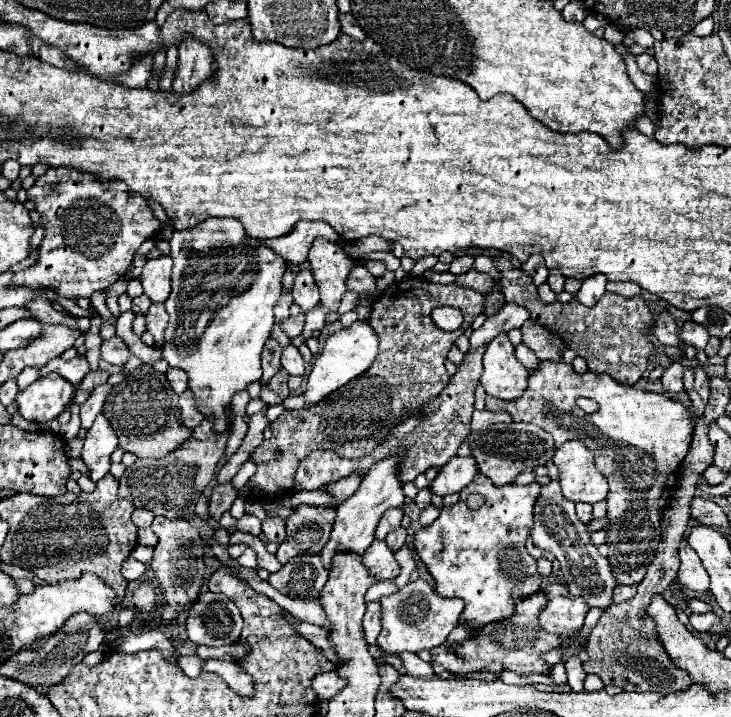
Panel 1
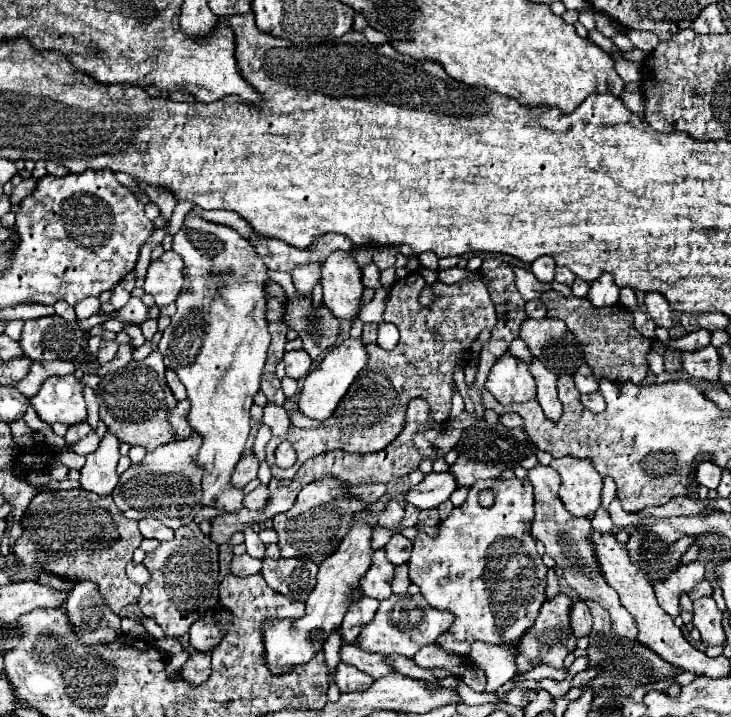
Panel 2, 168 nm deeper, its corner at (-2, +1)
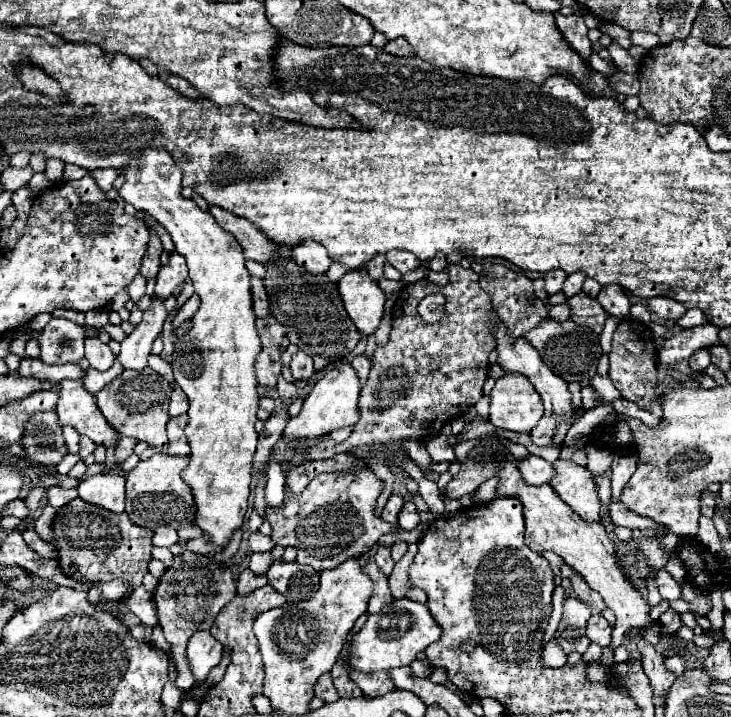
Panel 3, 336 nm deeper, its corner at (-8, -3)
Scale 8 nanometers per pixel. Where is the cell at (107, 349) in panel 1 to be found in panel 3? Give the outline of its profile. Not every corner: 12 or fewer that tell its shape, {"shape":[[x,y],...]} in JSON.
{"shape":[[87,339],[85,359],[97,371],[115,363],[109,345]]}

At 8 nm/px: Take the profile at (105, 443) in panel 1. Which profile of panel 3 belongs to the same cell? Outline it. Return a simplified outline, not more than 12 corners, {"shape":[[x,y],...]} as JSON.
{"shape":[[87,477],[77,487],[87,503],[121,513],[125,477]]}

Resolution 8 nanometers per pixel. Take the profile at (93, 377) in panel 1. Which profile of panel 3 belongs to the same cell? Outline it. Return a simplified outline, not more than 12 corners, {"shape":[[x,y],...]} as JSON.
{"shape":[[153,295],[143,321],[121,343],[123,369],[147,367],[167,311]]}

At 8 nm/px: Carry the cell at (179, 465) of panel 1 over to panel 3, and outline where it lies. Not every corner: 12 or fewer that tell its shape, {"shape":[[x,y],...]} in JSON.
{"shape":[[155,453],[127,473],[125,513],[147,529],[191,527],[189,455]]}

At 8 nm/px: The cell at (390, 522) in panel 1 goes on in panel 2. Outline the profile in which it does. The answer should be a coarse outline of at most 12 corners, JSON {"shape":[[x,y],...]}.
{"shape":[[391,499],[379,515],[379,527],[395,529],[403,517],[403,505]]}

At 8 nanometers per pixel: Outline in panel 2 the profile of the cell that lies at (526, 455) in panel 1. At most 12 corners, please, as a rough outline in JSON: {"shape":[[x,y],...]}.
{"shape":[[477,421],[457,443],[457,487],[495,479],[535,445],[523,429]]}

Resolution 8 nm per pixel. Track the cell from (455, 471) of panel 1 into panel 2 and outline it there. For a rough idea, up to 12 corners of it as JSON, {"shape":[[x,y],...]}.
{"shape":[[429,473],[405,501],[439,507],[457,489],[451,473]]}

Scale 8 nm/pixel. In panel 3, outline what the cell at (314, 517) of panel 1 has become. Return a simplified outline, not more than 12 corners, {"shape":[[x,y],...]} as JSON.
{"shape":[[373,471],[321,473],[267,507],[275,545],[315,571],[395,531]]}

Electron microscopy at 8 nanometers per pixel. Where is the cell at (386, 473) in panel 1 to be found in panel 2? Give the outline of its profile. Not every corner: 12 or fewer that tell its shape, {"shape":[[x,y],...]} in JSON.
{"shape":[[369,511],[319,565],[301,619],[263,623],[273,675],[341,627],[373,557]]}

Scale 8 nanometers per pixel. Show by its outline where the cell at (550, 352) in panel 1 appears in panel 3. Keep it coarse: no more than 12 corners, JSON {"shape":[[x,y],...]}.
{"shape":[[543,319],[525,339],[561,379],[589,385],[599,337]]}

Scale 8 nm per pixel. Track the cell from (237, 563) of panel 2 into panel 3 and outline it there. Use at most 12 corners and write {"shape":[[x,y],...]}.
{"shape":[[249,567],[237,579],[237,591],[267,585],[267,575],[255,575]]}

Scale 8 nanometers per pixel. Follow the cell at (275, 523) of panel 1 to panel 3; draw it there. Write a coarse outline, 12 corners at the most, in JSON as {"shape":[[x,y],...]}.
{"shape":[[251,533],[251,551],[271,551],[275,547],[269,535]]}

